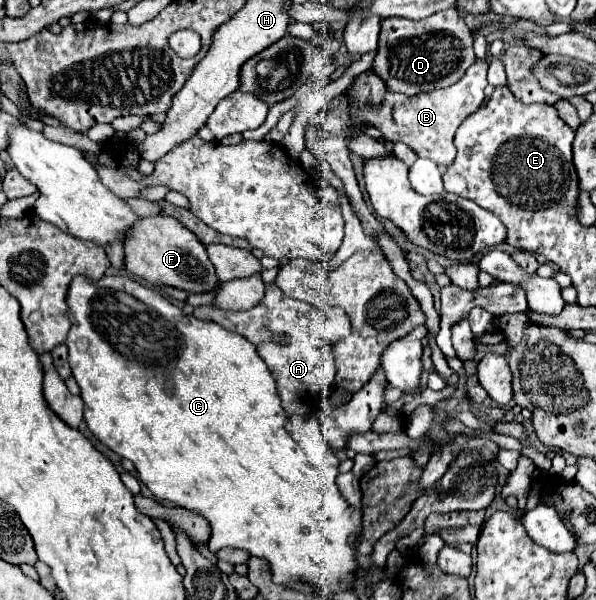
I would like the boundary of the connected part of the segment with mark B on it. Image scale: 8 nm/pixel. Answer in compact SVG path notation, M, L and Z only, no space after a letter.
M475 60L475 64L469 66L469 70L463 74L463 78L447 88L437 88L431 92L423 92L417 96L403 96L395 92L387 92L385 100L381 102L379 108L373 108L371 104L365 106L349 106L347 108L347 118L371 124L373 128L381 130L385 142L395 144L395 142L405 142L415 150L417 156L431 158L439 172L444 173L445 168L449 168L455 160L455 144L453 136L455 130L461 126L461 122L479 110L483 98L485 98L485 86L487 86L487 60Z

